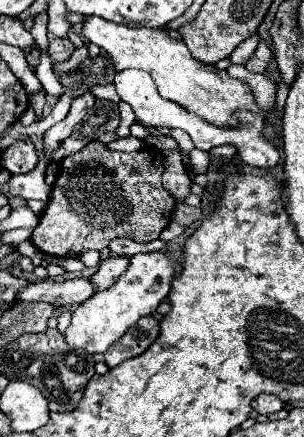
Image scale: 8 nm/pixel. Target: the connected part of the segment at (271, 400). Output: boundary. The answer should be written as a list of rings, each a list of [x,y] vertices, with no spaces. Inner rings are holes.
[[[259,395],[255,401],[253,401],[253,409],[259,413],[259,415],[271,415],[275,411],[281,411],[285,407],[285,403],[281,399],[277,399],[275,395]]]

